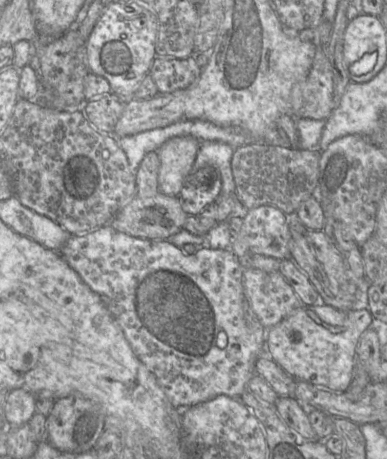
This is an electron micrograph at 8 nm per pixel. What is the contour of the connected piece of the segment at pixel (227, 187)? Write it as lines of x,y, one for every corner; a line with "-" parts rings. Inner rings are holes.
219,141
200,142
192,170
205,166
215,167
221,175
221,193
234,194
235,182
231,170
234,147

